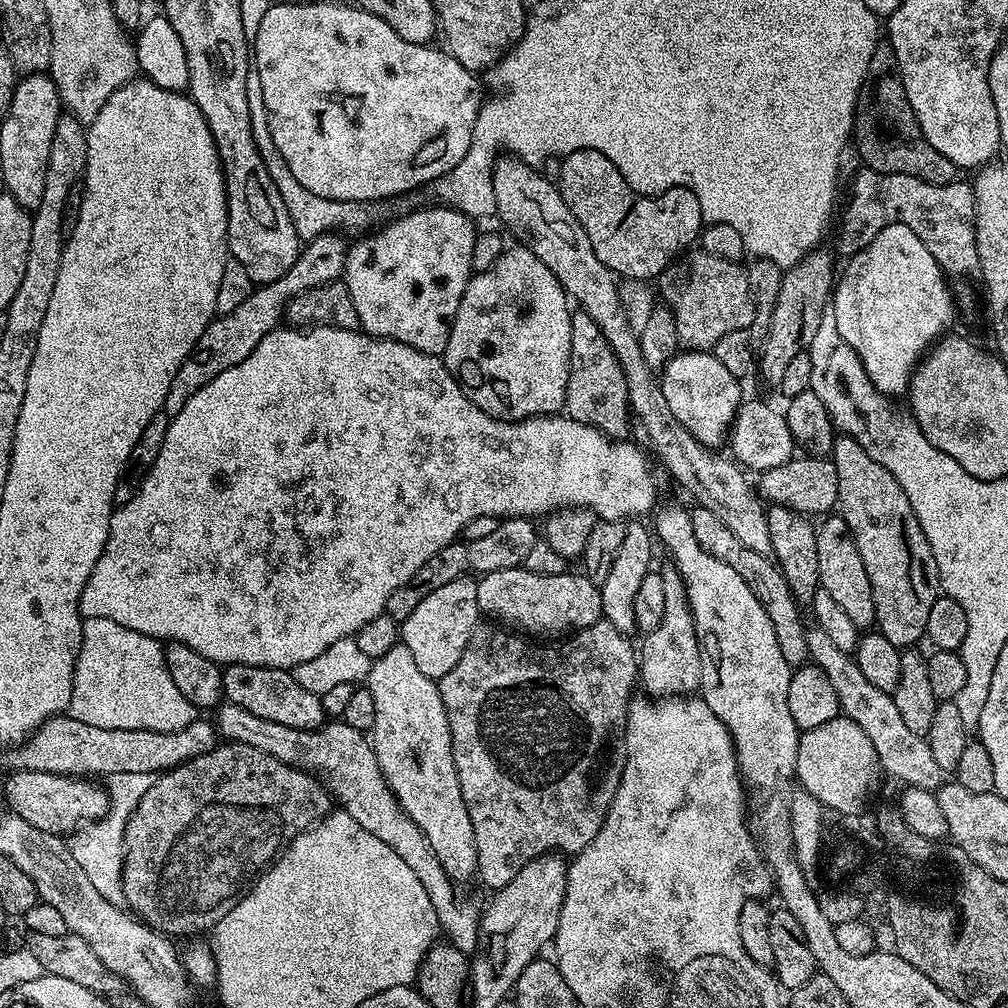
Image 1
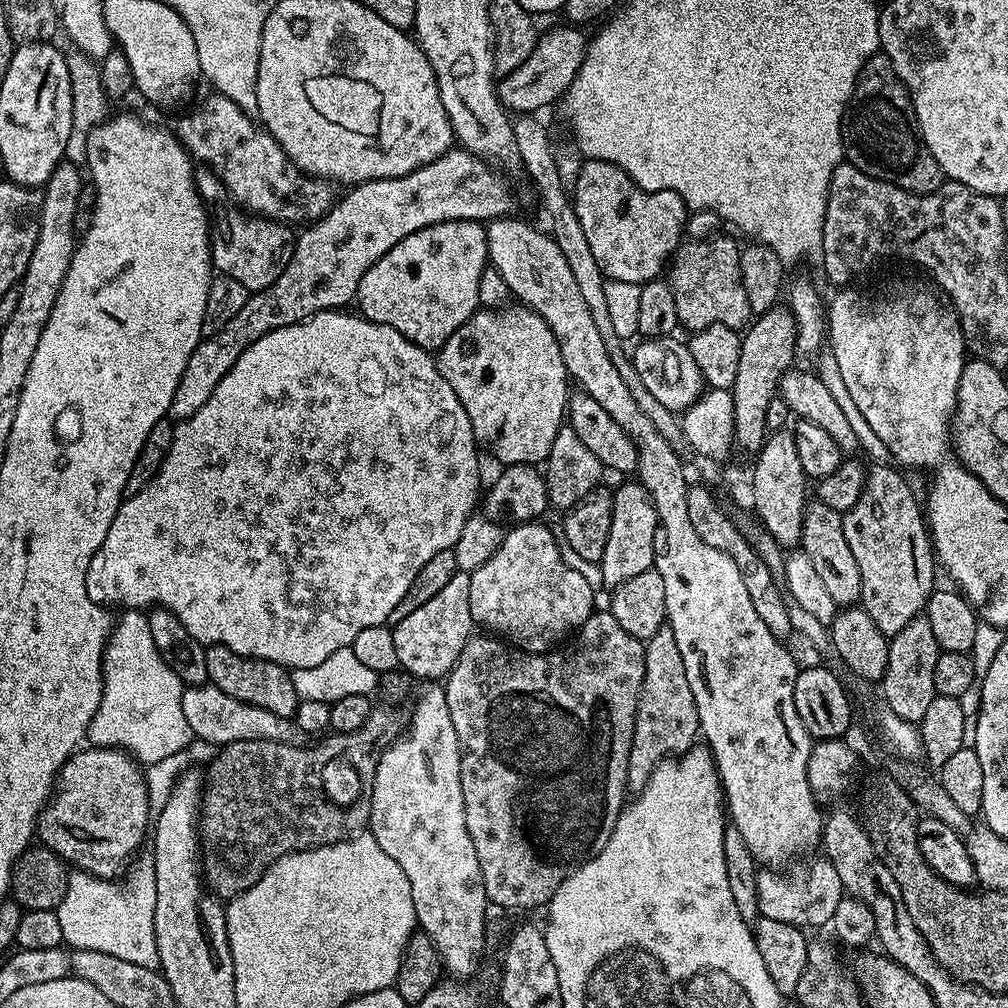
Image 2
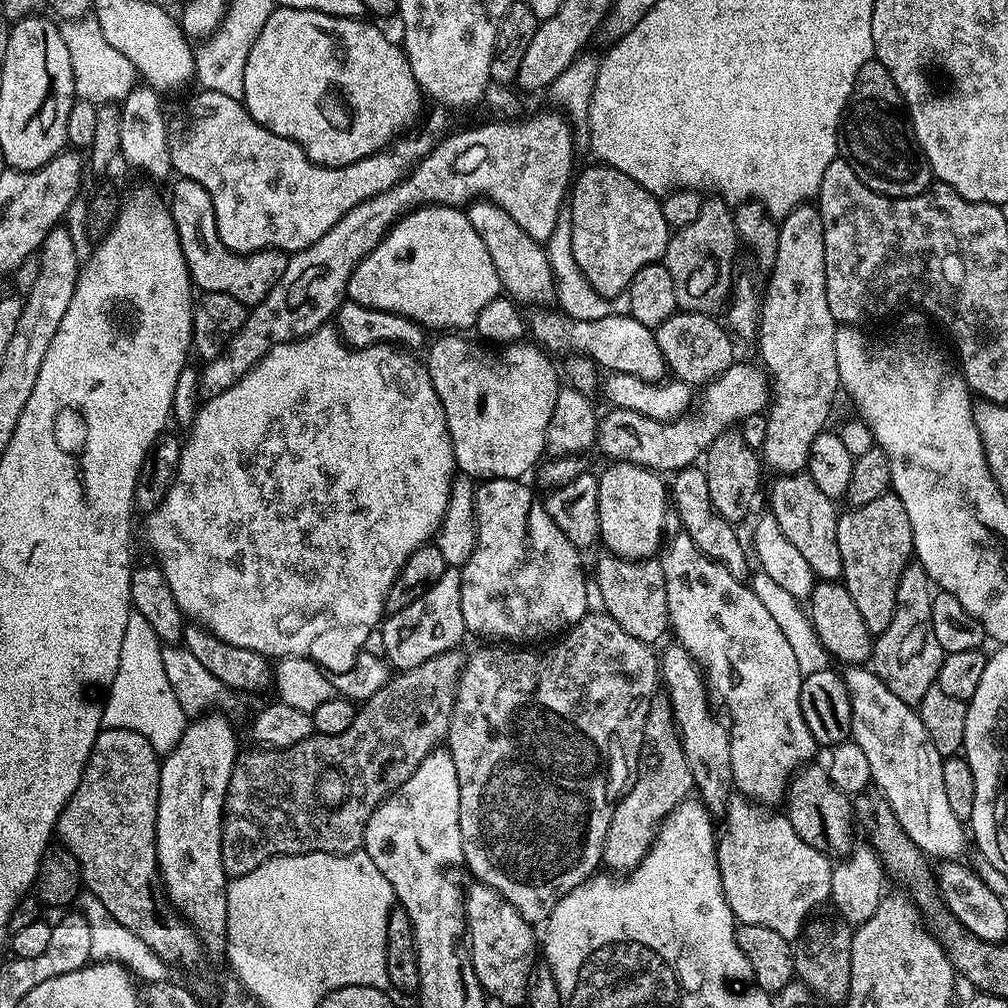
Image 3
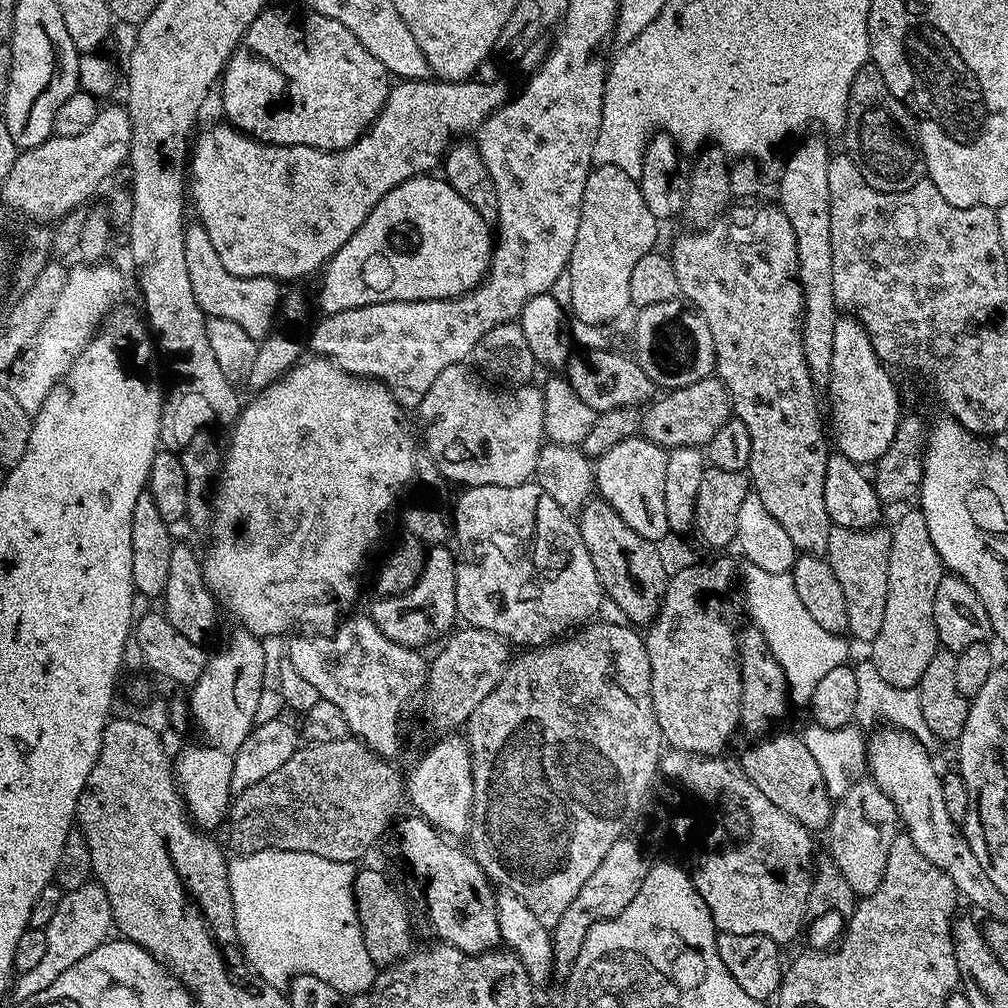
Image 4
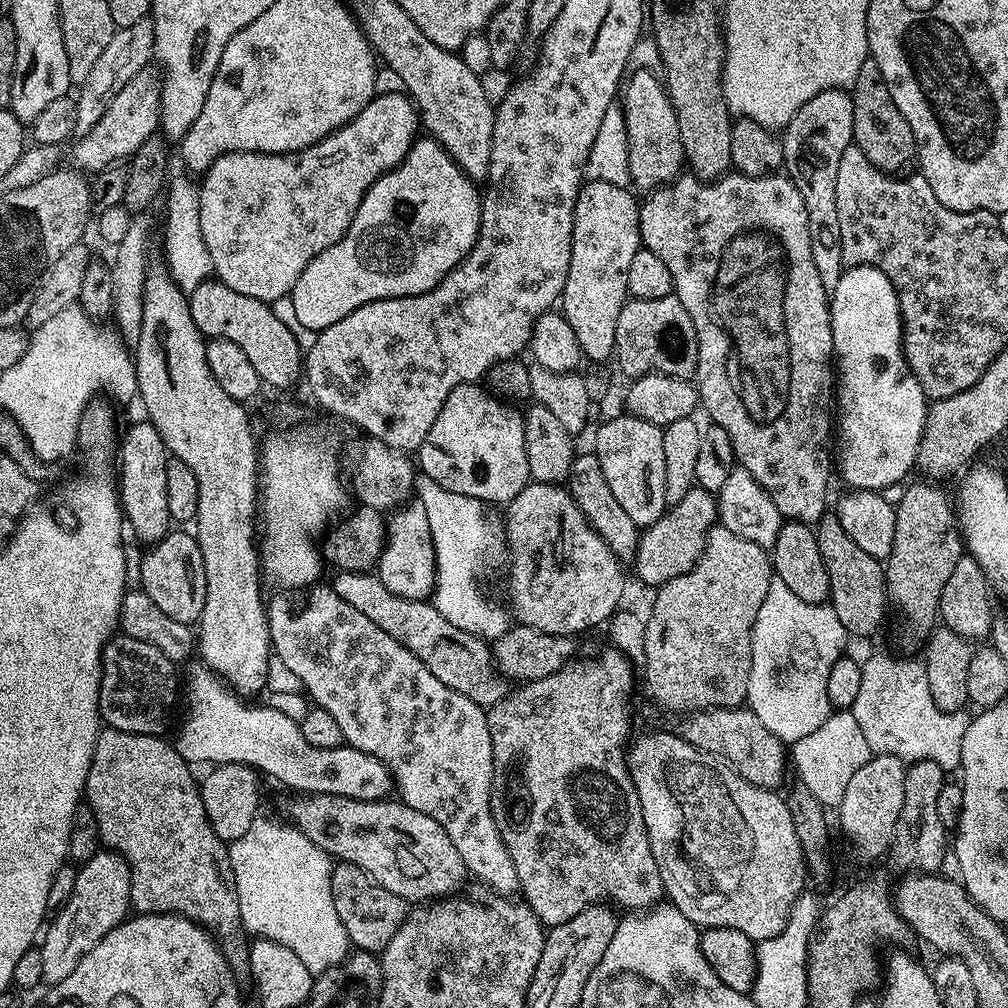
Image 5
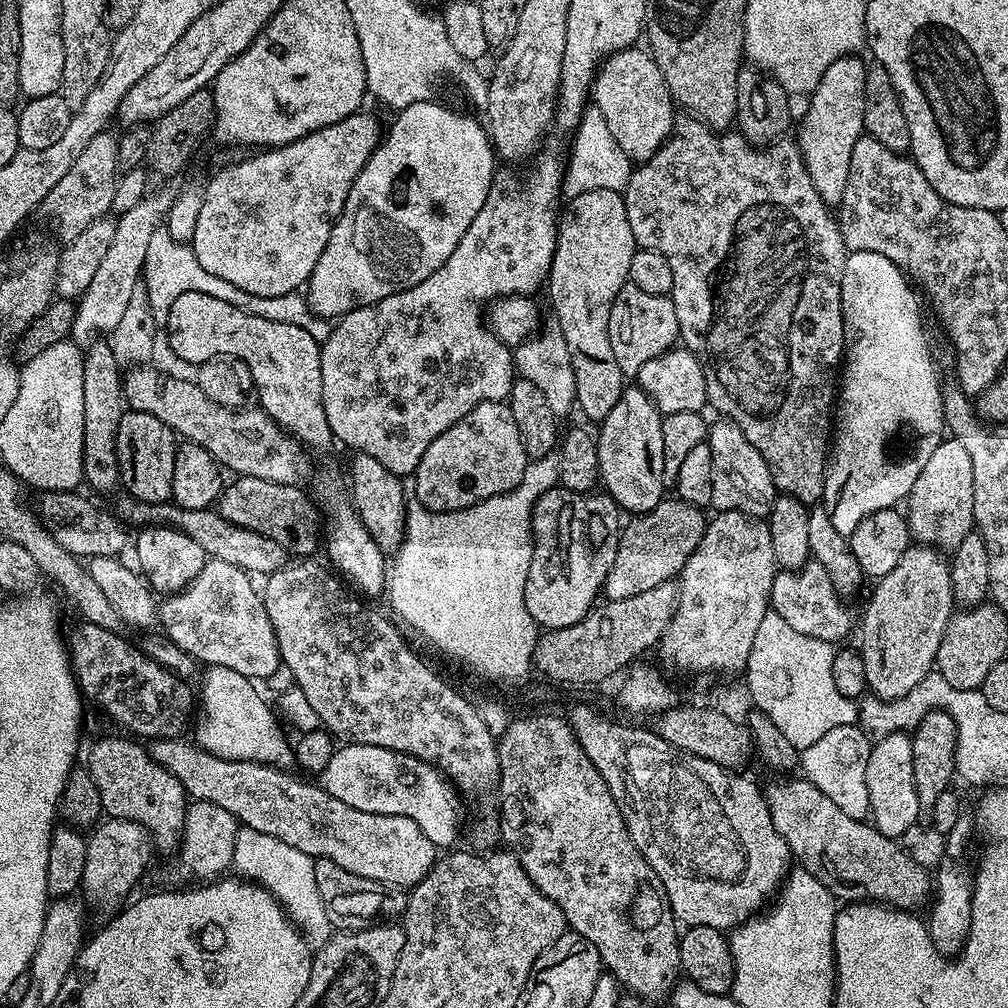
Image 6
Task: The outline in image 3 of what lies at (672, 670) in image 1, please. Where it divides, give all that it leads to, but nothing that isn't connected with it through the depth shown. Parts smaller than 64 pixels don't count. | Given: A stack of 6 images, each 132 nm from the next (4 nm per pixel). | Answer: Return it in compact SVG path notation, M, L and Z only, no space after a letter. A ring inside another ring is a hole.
M653 702L650 706L650 714L646 718L646 730L644 741L640 751L640 762L634 772L634 779L630 787L616 803L614 814L610 818L610 830L606 830L606 842L604 843L603 867L624 868L631 870L639 866L642 858L652 849L664 820L679 806L689 799L688 791L693 791L690 766L686 762L686 754L682 750L680 732L676 728L676 720L672 717L672 705L667 702Z

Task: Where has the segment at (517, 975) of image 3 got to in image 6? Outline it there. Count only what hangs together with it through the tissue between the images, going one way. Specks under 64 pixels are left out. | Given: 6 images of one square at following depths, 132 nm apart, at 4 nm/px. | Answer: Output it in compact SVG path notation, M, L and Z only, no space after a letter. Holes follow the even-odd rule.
M191 739L153 740L147 745L148 753L178 782L182 782L184 791L192 800L214 802L214 806L222 806L245 828L253 828L262 834L270 834L270 838L279 838L286 846L294 846L294 850L302 850L302 854L319 858L325 856L330 862L338 862L342 870L350 870L350 874L358 874L362 878L370 878L374 882L391 884L393 888L410 890L426 874L438 859L438 849L426 834L422 834L422 826L414 822L414 818L395 816L394 814L366 814L362 810L354 810L354 806L346 806L346 802L338 802L322 786L307 784L291 771L273 768L270 764L259 764L253 760L227 760L210 754L206 749L197 746Z

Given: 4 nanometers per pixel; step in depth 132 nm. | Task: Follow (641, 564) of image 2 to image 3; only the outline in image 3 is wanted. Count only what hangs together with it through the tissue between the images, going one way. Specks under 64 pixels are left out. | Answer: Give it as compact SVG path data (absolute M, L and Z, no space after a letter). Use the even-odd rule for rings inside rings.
M612 462L607 466L609 468L598 476L599 543L605 544L609 553L627 560L655 557L665 539L664 515L670 512L670 492L666 480L660 477L663 475L659 471L630 462Z

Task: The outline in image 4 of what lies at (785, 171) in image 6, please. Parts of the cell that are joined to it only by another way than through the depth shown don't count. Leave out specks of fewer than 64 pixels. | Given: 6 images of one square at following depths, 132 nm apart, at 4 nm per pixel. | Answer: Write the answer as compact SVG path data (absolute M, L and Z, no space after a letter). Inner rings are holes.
M740 202L729 207L728 211L719 216L713 224L707 225L703 230L692 231L696 232L684 232L672 244L670 255L674 274L678 274L680 296L688 299L685 301L697 312L700 312L702 318L706 318L706 326L710 326L710 334L714 334L715 375L724 383L735 419L744 422L746 430L749 431L750 460L746 472L750 477L751 491L758 498L762 498L766 510L770 510L771 516L782 525L782 530L786 530L786 534L790 534L790 542L794 542L794 546L801 553L824 556L828 551L830 534L834 527L832 519L826 514L826 462L830 455L830 449L828 449L830 440L826 435L825 417L824 420L820 417L820 400L816 397L817 381L808 368L804 353L804 287L800 284L798 246L794 238L794 226L790 226L790 218L786 218L786 214L775 203Z

